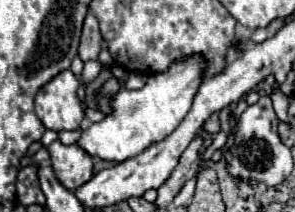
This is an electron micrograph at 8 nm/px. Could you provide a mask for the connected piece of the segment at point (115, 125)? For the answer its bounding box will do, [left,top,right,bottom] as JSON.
[77,55,205,163]

